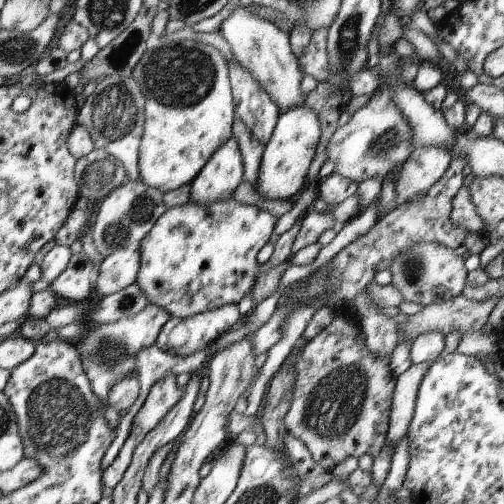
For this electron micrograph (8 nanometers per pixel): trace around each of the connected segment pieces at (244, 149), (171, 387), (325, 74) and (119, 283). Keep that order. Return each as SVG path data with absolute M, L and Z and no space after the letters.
M235 116L235 120L233 120L231 134L233 134L233 138L237 140L239 154L241 154L241 160L243 160L243 182L249 182L249 186L253 186L253 188L255 188L255 182L257 182L257 170L259 170L259 162L261 162L261 156L263 156L265 146L257 144L257 142L253 140L251 132L249 132L249 130L243 126L243 122L239 122L239 120L237 120L237 116Z
M167 376L163 380L157 380L151 386L143 406L139 408L139 412L135 414L135 418L131 422L129 436L125 438L119 454L115 456L115 460L103 472L103 478L101 478L103 480L103 488L113 490L121 482L121 478L123 478L129 462L131 462L135 446L171 410L171 406L175 406L181 400L181 396L183 396L183 388L177 388L175 376Z
M319 28L311 34L311 40L299 56L299 70L301 74L311 76L317 84L329 78L329 66L327 66L327 30Z
M117 248L113 250L101 264L95 280L95 290L101 296L109 296L121 292L123 288L135 284L139 272L139 250Z

